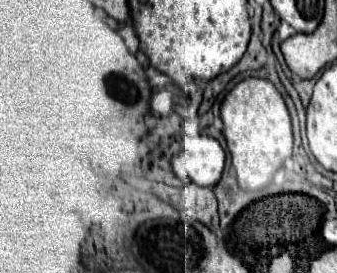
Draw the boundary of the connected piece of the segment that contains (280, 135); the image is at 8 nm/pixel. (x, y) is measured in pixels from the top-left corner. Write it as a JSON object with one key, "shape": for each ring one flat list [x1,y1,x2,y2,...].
{"shape":[[244,79,224,97,220,105,220,117,224,123,222,133,226,137,226,147,230,151,240,189,264,189,284,159,292,155,292,125,282,95,266,79]]}

